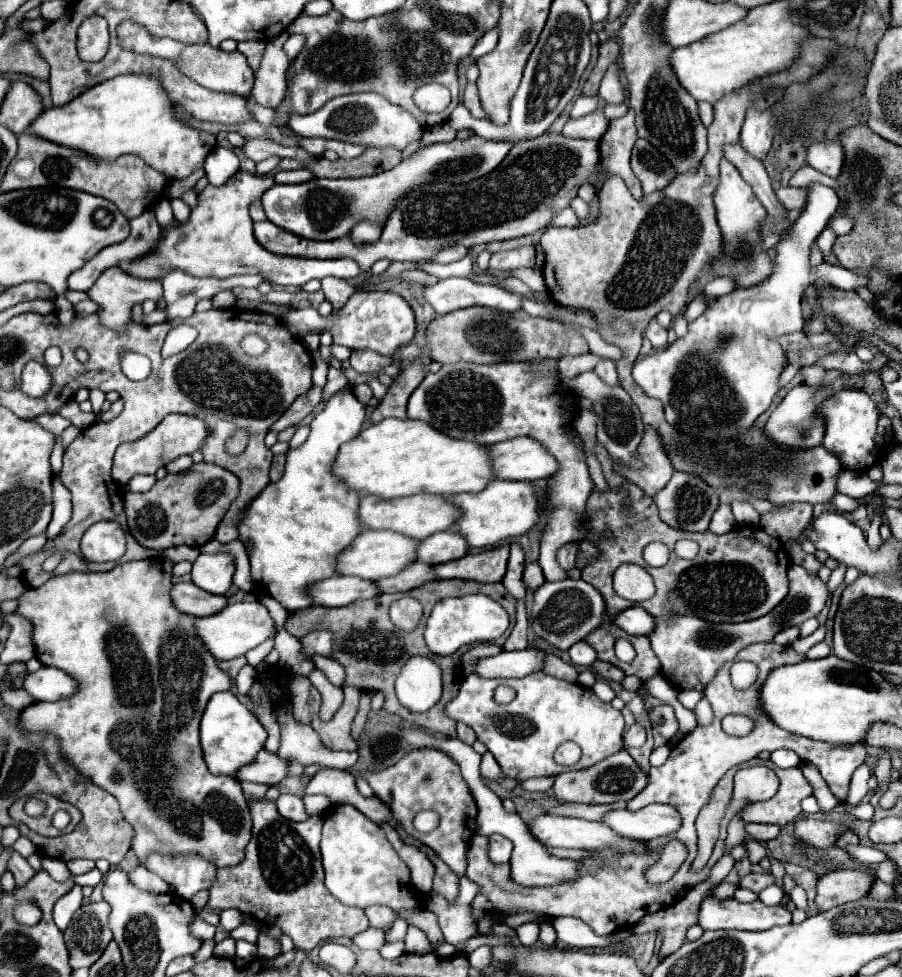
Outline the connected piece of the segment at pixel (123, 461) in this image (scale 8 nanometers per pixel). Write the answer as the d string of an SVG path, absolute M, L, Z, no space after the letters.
M168 415L146 437L138 439L138 441L132 441L132 443L124 443L124 445L118 447L118 451L114 455L112 475L120 485L126 485L136 473L154 475L160 467L166 467L176 457L200 451L206 437L208 437L208 425L202 419L192 417L192 415Z

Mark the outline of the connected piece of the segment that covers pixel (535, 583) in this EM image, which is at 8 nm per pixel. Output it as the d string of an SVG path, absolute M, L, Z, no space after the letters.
M528 563L526 565L526 571L524 571L524 583L528 589L538 589L542 583L544 583L544 575L542 575L542 569L538 563Z

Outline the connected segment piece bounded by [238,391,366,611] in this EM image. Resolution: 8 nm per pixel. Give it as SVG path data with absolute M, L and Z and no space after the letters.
M340 391L330 397L326 407L312 419L310 423L310 435L304 445L298 449L288 451L286 459L286 471L278 483L270 483L256 501L244 511L244 517L240 517L240 539L252 539L254 549L250 553L252 563L252 579L268 587L268 593L282 603L286 611L296 609L308 609L312 607L312 597L308 597L308 585L314 585L316 581L328 579L338 573L336 569L336 557L354 541L354 537L362 531L360 519L358 519L358 505L360 505L360 493L348 489L336 475L334 475L334 461L340 451L340 445L352 441L366 419L366 405L360 403L352 391Z

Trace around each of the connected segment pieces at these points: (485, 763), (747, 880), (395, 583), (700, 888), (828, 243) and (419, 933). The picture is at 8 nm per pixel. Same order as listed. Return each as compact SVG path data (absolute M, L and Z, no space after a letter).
M484 753L484 755L482 755L480 773L482 773L482 777L486 777L486 779L498 779L498 781L502 781L502 779L506 777L506 775L502 773L500 765L496 763L496 759L492 757L492 753Z
M750 873L746 877L740 879L738 887L744 887L744 889L750 889L754 893L760 893L762 889L766 889L768 885L774 883L774 877L770 873Z
M416 561L416 565L408 565L408 569L404 569L404 573L398 573L396 577L380 579L378 585L380 585L380 589L384 589L384 593L410 591L410 589L416 589L435 579L434 575L430 573L431 569L431 565Z
M706 881L698 883L696 887L692 887L686 893L686 897L676 901L672 907L660 909L658 913L652 913L652 915L640 919L640 923L634 925L634 933L658 931L664 937L658 957L666 959L672 951L676 951L686 941L688 927L698 923L696 917L698 917L700 903L710 893L710 889L712 889L710 883L706 883Z
M828 223L826 229L824 229L824 231L820 233L820 237L818 237L818 247L820 247L820 251L822 251L822 255L824 255L824 259L826 259L828 263L836 263L836 257L832 255L834 239L836 239L836 233L830 229L830 223Z
M414 925L408 927L408 935L406 935L406 951L408 953L416 953L416 955L424 955L428 951L432 951L432 943L428 941L426 933Z

